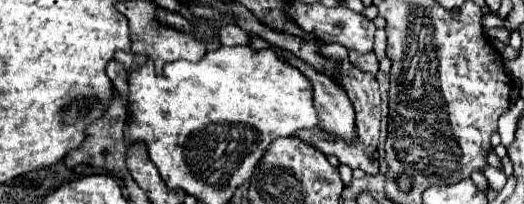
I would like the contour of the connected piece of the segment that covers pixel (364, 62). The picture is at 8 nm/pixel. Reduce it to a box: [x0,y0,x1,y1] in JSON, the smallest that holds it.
[350,51,378,75]

